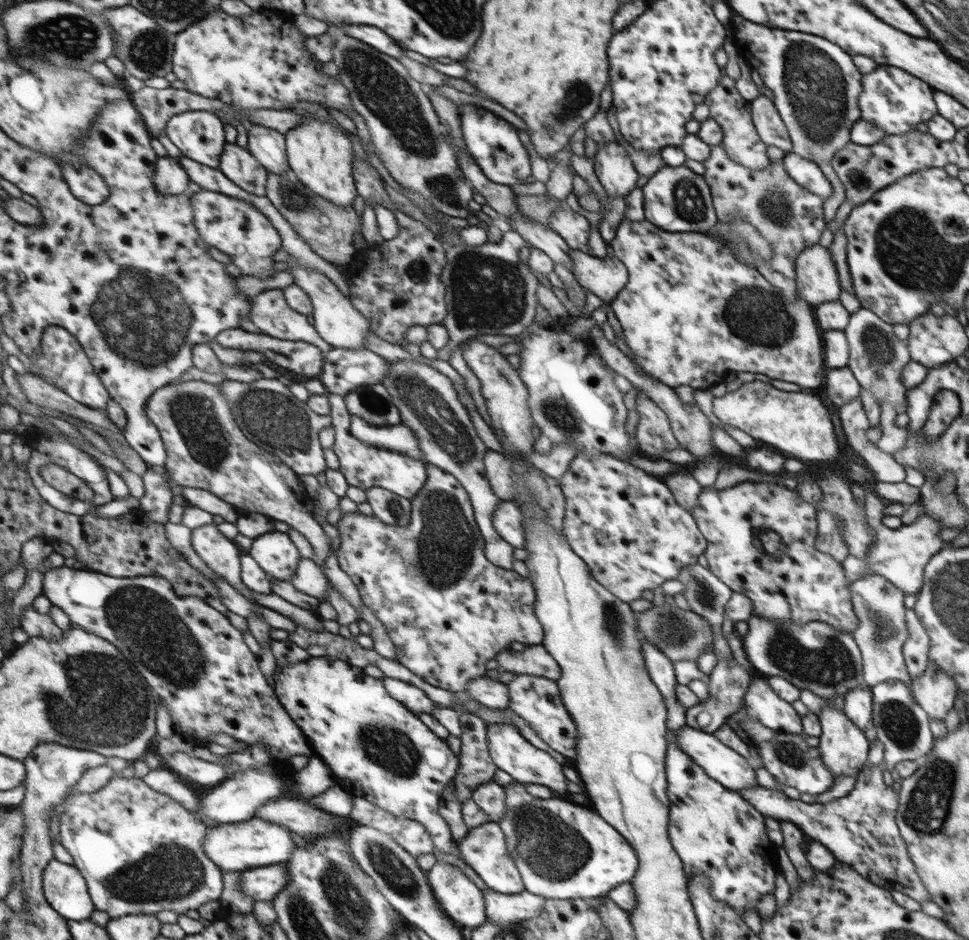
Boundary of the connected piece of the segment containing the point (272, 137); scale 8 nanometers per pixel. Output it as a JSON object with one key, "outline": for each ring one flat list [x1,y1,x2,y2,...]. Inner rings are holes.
{"outline":[[254,124,249,126,248,136,249,151,269,172,285,174,291,169,285,133]]}

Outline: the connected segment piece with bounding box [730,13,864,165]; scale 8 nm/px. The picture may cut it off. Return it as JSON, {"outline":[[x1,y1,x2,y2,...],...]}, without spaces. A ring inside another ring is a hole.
{"outline":[[733,13,731,18,731,34,737,46,739,56,743,56,764,81,764,85,774,94,773,104,782,120,790,140,791,151,814,164,832,163,838,151,847,147,850,141,850,130,862,118,860,98,864,91,864,74,857,68,853,56,839,44,834,44,826,37,804,32,790,32,786,29,770,28,746,20]]}

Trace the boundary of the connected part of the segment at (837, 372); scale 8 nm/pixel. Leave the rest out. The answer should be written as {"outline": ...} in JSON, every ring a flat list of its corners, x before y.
{"outline":[[847,367,830,369,824,387,830,402,838,407,852,402,859,396,861,389,854,373]]}

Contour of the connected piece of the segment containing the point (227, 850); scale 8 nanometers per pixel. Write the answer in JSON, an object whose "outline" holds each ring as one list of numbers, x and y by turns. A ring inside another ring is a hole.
{"outline":[[256,817,242,824,226,824,226,826,223,824,210,828,205,849,214,862,227,873,269,867,292,860,294,851,298,848,292,838,292,831,293,829,285,825,274,824,269,820,265,821]]}

